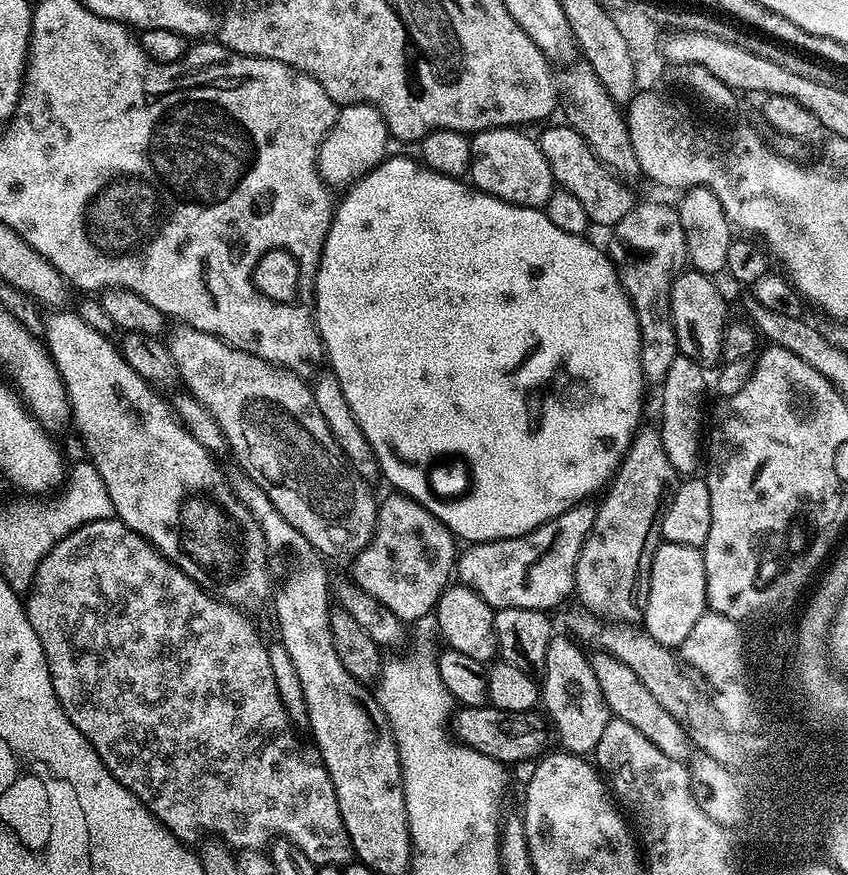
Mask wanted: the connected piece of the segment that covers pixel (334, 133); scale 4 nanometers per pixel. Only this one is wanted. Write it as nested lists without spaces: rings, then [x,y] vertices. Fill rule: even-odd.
[[[346,104],[336,113],[334,126],[324,135],[320,143],[316,165],[320,167],[320,177],[329,186],[344,184],[351,186],[375,168],[389,155],[390,133],[382,114],[373,104]]]

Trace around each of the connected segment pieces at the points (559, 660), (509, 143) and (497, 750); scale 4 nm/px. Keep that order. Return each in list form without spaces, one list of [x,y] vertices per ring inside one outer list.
[[[554,634],[550,638],[550,646],[546,646],[546,662],[542,669],[540,704],[555,739],[556,736],[560,739],[559,747],[563,751],[592,754],[598,746],[598,738],[602,738],[602,730],[606,730],[610,713],[602,698],[602,686],[598,686],[598,678],[594,678],[589,653],[584,653],[585,649],[573,640],[560,634]]]
[[[519,127],[510,128],[487,128],[485,132],[475,133],[471,137],[472,142],[472,167],[470,169],[470,180],[480,191],[496,196],[508,204],[516,204],[520,208],[543,209],[548,203],[554,191],[552,171],[542,154],[539,143],[527,136],[527,131]]]
[[[491,706],[457,707],[450,720],[450,732],[459,743],[478,750],[478,754],[486,754],[505,766],[516,764],[519,760],[535,761],[549,747],[548,736],[550,740],[549,725],[539,711],[507,712]]]

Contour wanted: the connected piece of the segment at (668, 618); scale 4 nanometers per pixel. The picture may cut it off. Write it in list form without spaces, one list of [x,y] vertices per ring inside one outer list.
[[[664,542],[661,545],[657,552],[651,553],[650,594],[642,613],[642,627],[658,642],[676,650],[686,634],[694,630],[694,622],[702,618],[708,607],[706,566],[703,551],[699,548],[682,546],[679,542]]]

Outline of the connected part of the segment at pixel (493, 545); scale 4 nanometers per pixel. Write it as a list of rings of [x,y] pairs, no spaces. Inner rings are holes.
[[[576,504],[569,512],[546,524],[540,524],[521,536],[505,540],[488,540],[485,544],[469,543],[459,553],[454,569],[459,583],[474,589],[493,610],[501,608],[538,608],[553,610],[576,587],[576,563],[584,540],[596,521],[597,505]]]

